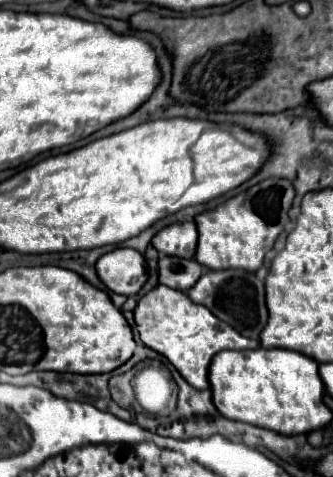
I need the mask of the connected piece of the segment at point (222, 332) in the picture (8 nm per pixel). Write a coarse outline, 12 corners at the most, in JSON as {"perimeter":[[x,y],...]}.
{"perimeter":[[159,285],[133,309],[141,341],[195,389],[223,349],[257,349],[187,293]]}

